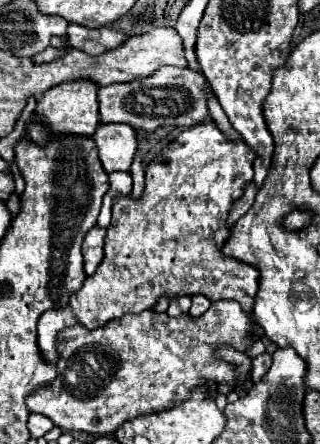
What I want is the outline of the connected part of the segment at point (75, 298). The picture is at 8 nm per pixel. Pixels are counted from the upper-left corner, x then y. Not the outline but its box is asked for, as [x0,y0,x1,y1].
[39,121,259,365]

